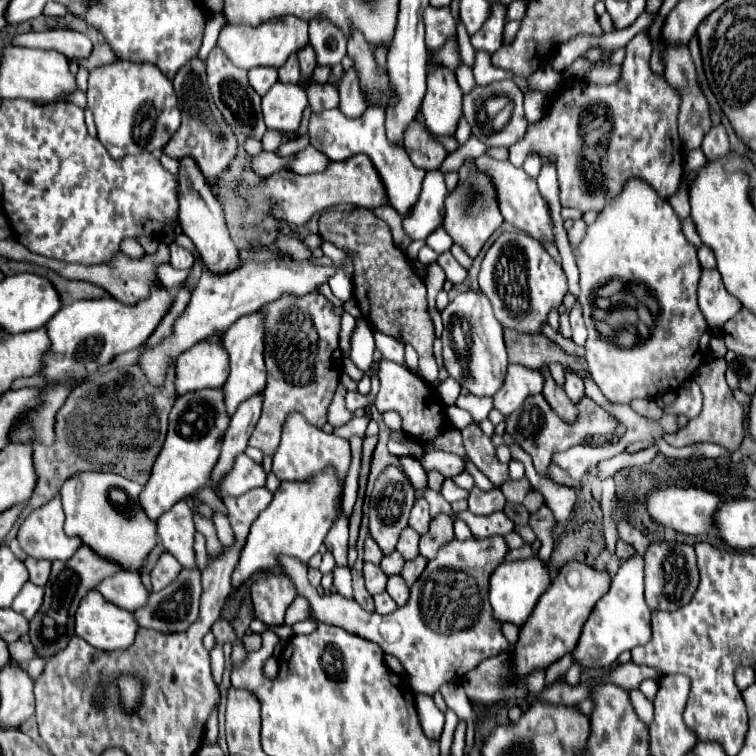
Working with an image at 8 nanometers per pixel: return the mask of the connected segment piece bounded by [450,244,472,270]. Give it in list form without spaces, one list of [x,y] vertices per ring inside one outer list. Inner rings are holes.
[[[452,244],[452,248],[450,248],[450,250],[452,250],[454,258],[456,258],[456,260],[466,268],[466,270],[472,266],[472,258],[466,254],[466,250],[464,250],[460,244]]]

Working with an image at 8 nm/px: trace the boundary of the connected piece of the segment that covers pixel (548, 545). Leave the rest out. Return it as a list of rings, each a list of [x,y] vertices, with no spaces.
[[[546,504],[540,506],[540,510],[530,516],[530,526],[532,526],[536,538],[538,538],[540,544],[542,544],[542,546],[540,546],[540,552],[538,552],[538,556],[540,556],[542,560],[550,560],[552,546],[554,546],[554,528],[556,528],[556,524],[558,524],[558,522],[556,522],[552,510],[550,510]]]

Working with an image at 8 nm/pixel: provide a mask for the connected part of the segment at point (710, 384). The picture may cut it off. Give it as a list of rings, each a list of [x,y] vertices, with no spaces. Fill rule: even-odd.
[[[710,358],[704,364],[700,364],[700,368],[696,368],[696,382],[704,394],[704,408],[698,414],[698,418],[690,420],[684,428],[678,428],[678,432],[674,434],[666,434],[664,440],[670,446],[688,446],[694,442],[712,442],[712,444],[720,444],[726,450],[734,452],[742,438],[744,438],[744,426],[742,426],[742,406],[734,400],[730,386],[726,384],[726,360],[724,358]],[[700,372],[700,378],[698,378]]]

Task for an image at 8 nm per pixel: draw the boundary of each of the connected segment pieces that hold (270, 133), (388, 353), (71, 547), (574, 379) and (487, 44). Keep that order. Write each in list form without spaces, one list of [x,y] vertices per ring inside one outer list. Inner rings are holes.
[[[270,128],[270,130],[266,130],[266,134],[262,138],[262,144],[264,144],[264,150],[276,152],[282,144],[292,142],[292,140],[296,140],[296,132],[282,132],[282,130]]]
[[[374,330],[374,340],[376,340],[376,348],[382,354],[380,360],[400,362],[400,365],[407,368],[404,358],[405,345],[402,342],[398,342],[396,338],[390,338],[390,336],[382,334],[382,332],[376,332],[376,330]]]
[[[54,496],[48,504],[30,512],[18,530],[18,542],[28,556],[46,560],[68,560],[82,544],[78,536],[64,532],[60,496]]]
[[[564,370],[566,372],[566,384],[564,384],[564,390],[566,394],[574,400],[578,400],[582,394],[584,394],[584,382],[580,376],[576,376],[572,370]]]
[[[492,2],[490,6],[490,16],[484,22],[484,26],[470,36],[470,42],[476,50],[486,50],[486,52],[496,52],[502,46],[502,30],[506,24],[506,6],[500,2]]]

